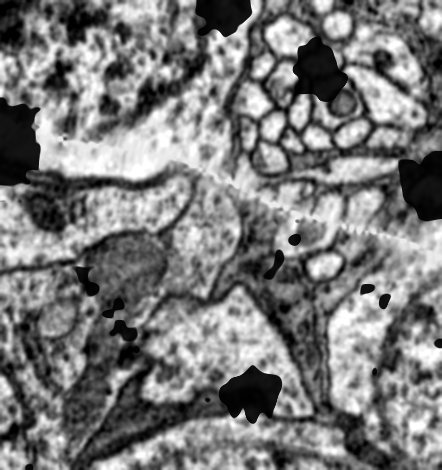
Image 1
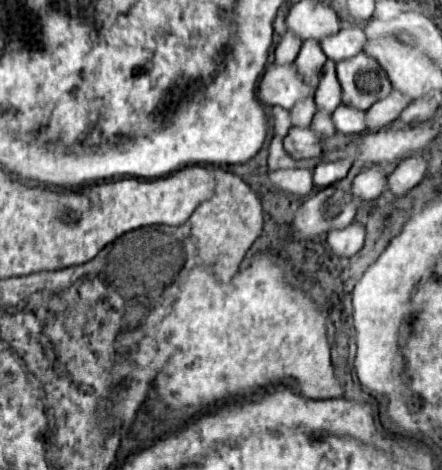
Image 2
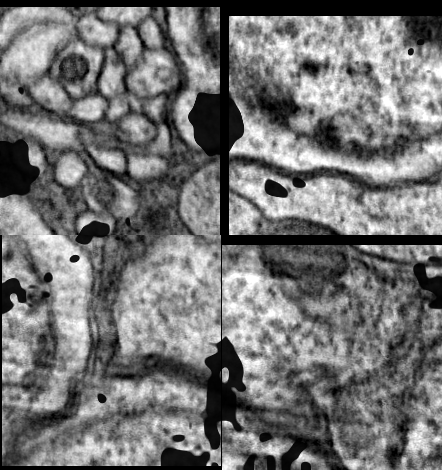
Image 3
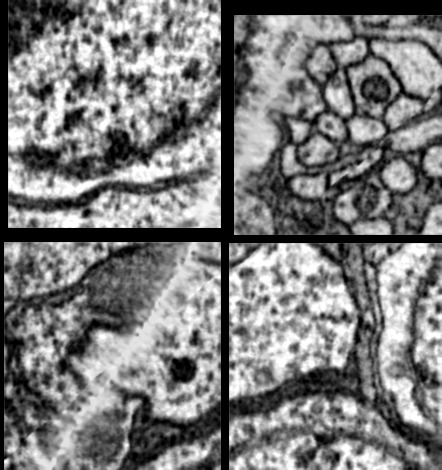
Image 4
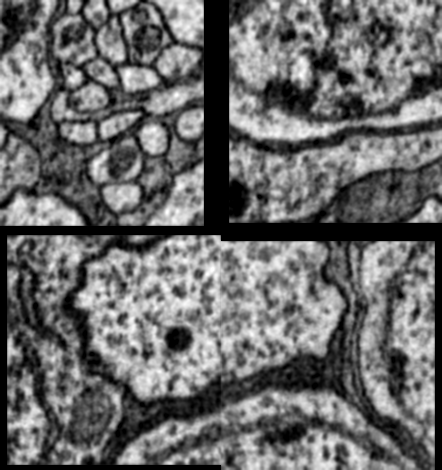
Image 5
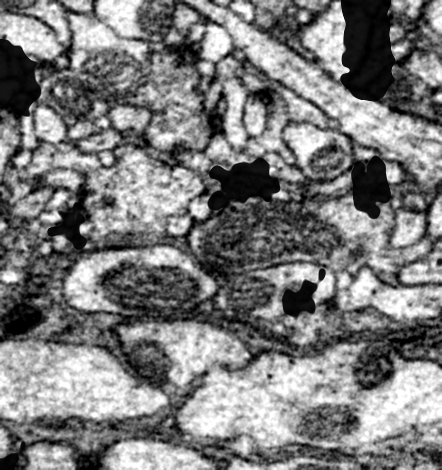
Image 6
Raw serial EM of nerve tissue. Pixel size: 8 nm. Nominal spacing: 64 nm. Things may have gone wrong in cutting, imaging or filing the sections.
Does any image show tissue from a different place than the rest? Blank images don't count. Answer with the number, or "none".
6

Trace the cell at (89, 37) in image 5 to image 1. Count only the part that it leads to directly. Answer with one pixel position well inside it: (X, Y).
(250, 100)

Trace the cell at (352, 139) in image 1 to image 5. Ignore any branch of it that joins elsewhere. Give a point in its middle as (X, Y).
(178, 61)

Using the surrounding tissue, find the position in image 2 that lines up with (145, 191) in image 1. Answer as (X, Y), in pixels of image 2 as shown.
(160, 183)

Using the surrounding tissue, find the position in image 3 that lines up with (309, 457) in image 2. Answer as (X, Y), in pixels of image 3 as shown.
(139, 435)

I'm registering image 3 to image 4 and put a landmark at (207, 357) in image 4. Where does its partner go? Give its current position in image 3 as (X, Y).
(253, 356)

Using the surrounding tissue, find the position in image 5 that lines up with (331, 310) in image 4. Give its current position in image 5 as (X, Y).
(311, 295)

